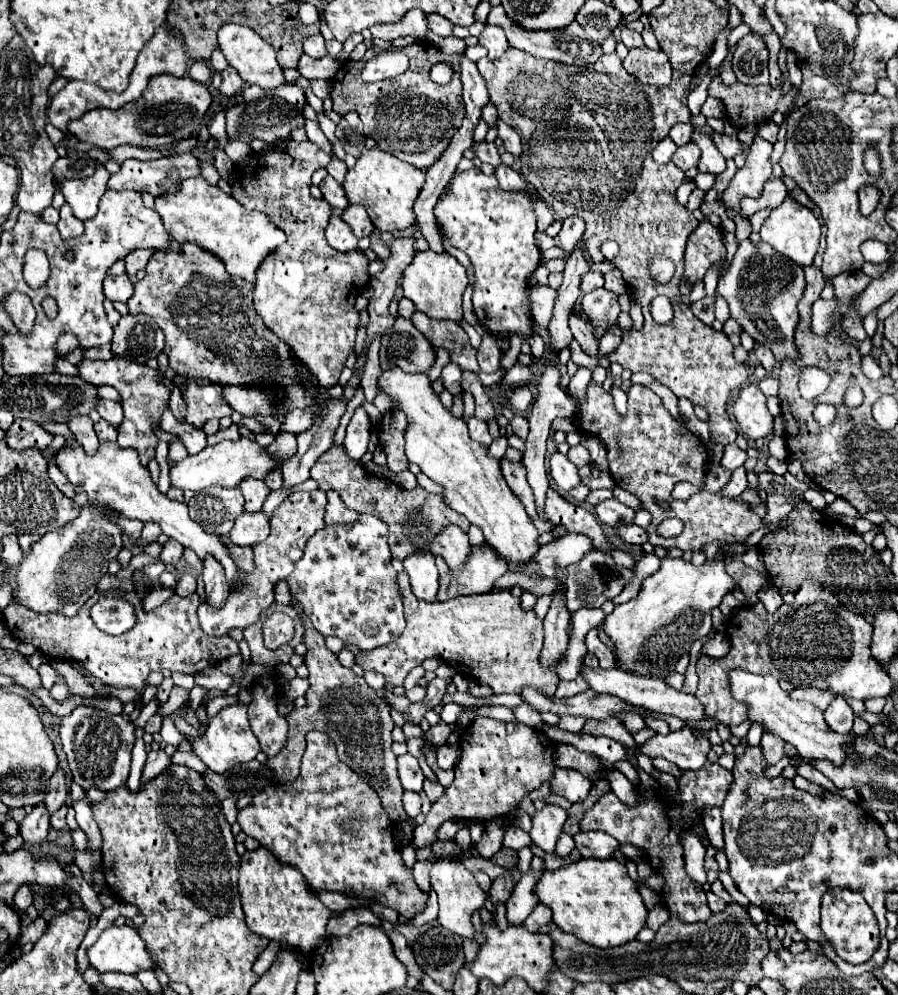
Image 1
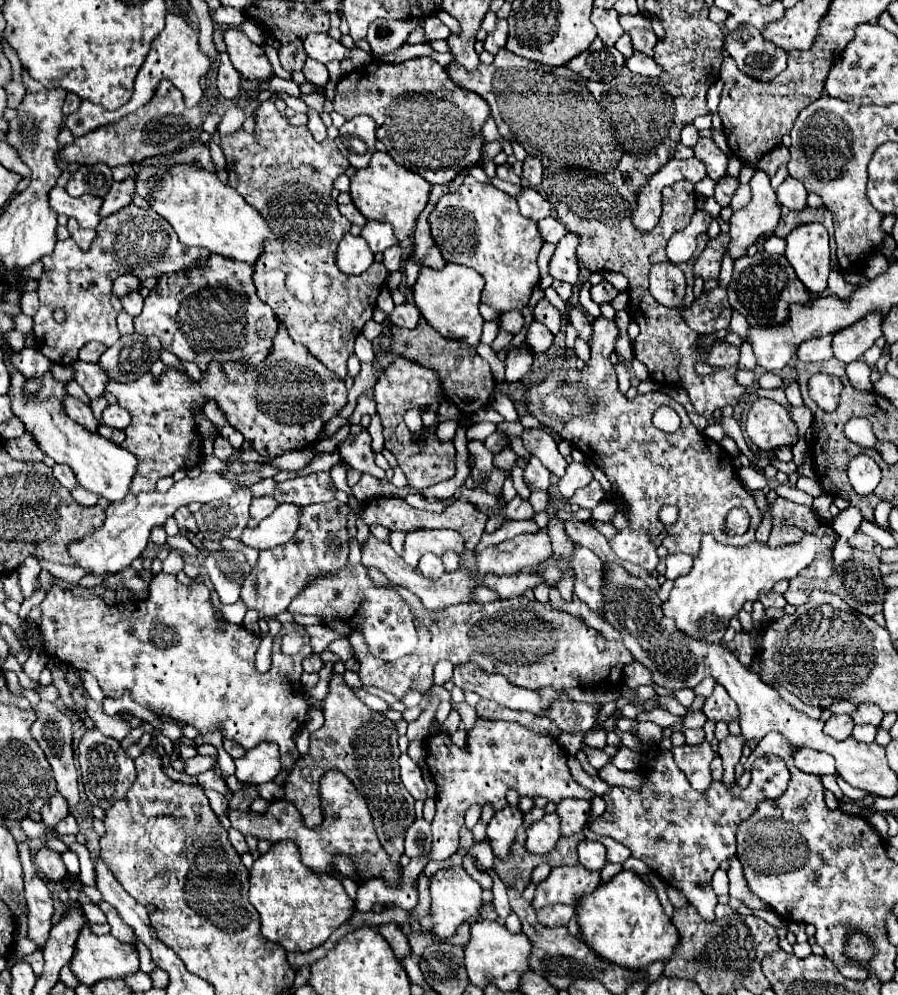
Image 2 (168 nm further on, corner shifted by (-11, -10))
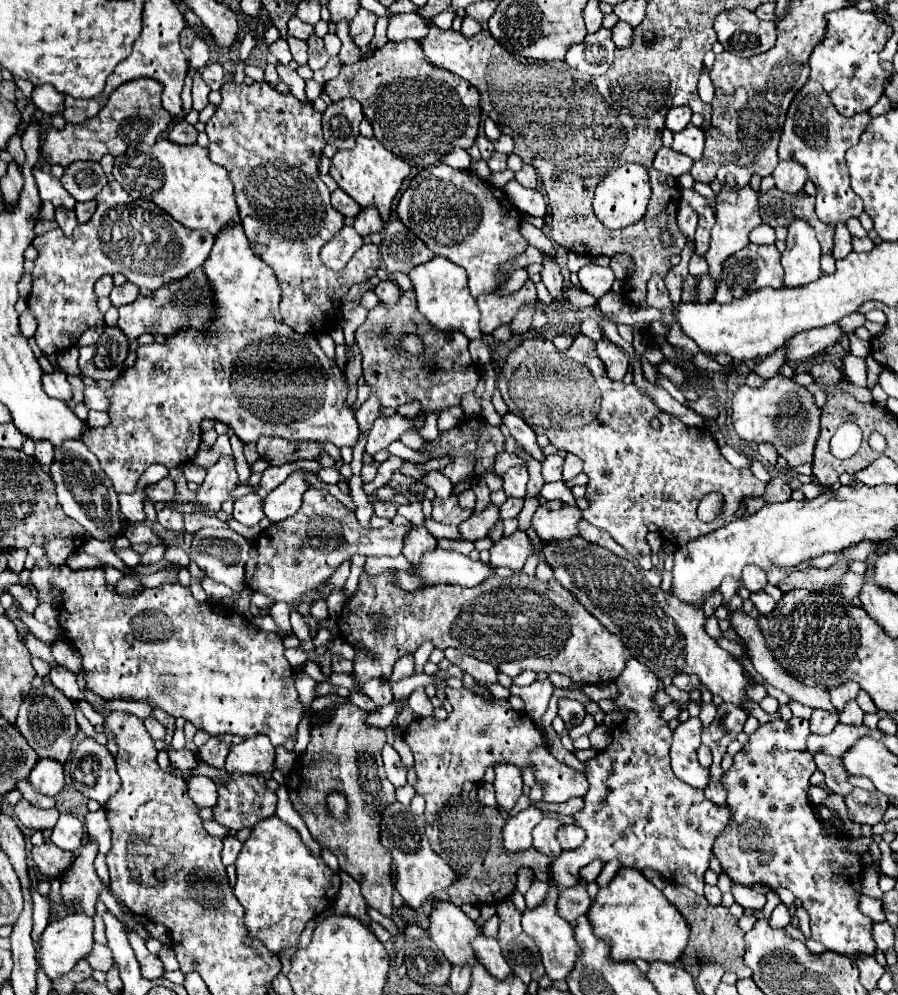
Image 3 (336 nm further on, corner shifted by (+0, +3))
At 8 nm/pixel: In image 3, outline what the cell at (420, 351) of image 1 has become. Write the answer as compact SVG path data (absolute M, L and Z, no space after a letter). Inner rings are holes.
M372 393L370 399L368 399L366 403L362 403L360 409L356 411L356 421L358 421L358 427L360 427L360 433L362 433L362 435L366 435L366 433L370 431L374 419L380 417L380 413L378 413L380 407L382 407L380 401L376 401L376 395Z

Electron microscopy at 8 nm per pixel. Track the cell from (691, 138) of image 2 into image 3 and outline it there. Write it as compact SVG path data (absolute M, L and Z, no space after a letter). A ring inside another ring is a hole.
M672 107L666 115L666 127L676 133L676 131L682 131L688 123L690 123L690 117L692 117L692 109L688 107Z

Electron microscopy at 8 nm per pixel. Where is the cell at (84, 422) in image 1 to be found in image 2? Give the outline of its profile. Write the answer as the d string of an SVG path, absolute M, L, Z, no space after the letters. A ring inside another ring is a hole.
M69 396L65 400L65 408L67 408L67 414L69 414L71 420L75 420L77 424L81 424L89 432L97 432L99 422L95 420L95 416L93 416L93 412L91 412L91 408L87 404L83 404L81 400Z

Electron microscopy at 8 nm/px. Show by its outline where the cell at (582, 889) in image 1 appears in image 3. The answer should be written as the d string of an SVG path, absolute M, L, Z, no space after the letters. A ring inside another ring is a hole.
M620 869L610 885L598 891L588 909L588 919L596 935L612 945L614 961L644 959L648 963L676 963L684 955L690 937L690 925L680 911L636 869Z

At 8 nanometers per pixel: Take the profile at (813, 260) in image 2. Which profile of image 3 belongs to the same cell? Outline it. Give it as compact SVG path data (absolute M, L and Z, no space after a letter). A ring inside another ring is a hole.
M794 221L788 227L782 267L786 287L802 287L822 275L820 243L816 241L816 233L812 233L812 227L806 221Z

